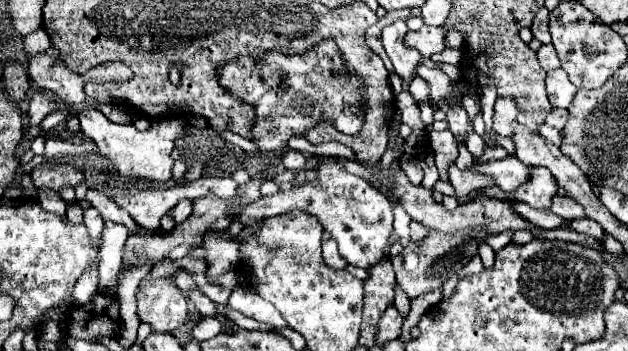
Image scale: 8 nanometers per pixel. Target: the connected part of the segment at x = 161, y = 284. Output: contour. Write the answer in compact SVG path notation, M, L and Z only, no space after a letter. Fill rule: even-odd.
M171 278L139 286L137 302L141 322L151 324L159 332L173 332L187 318L187 298Z

